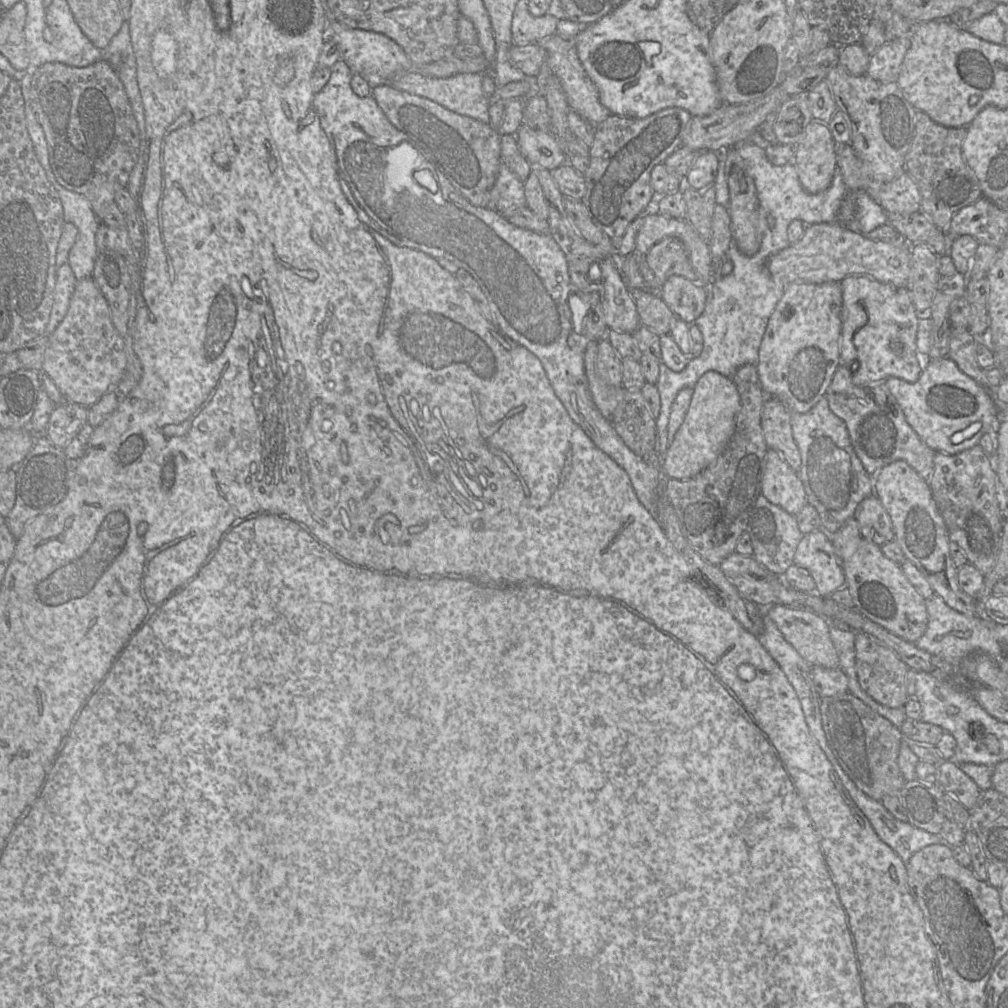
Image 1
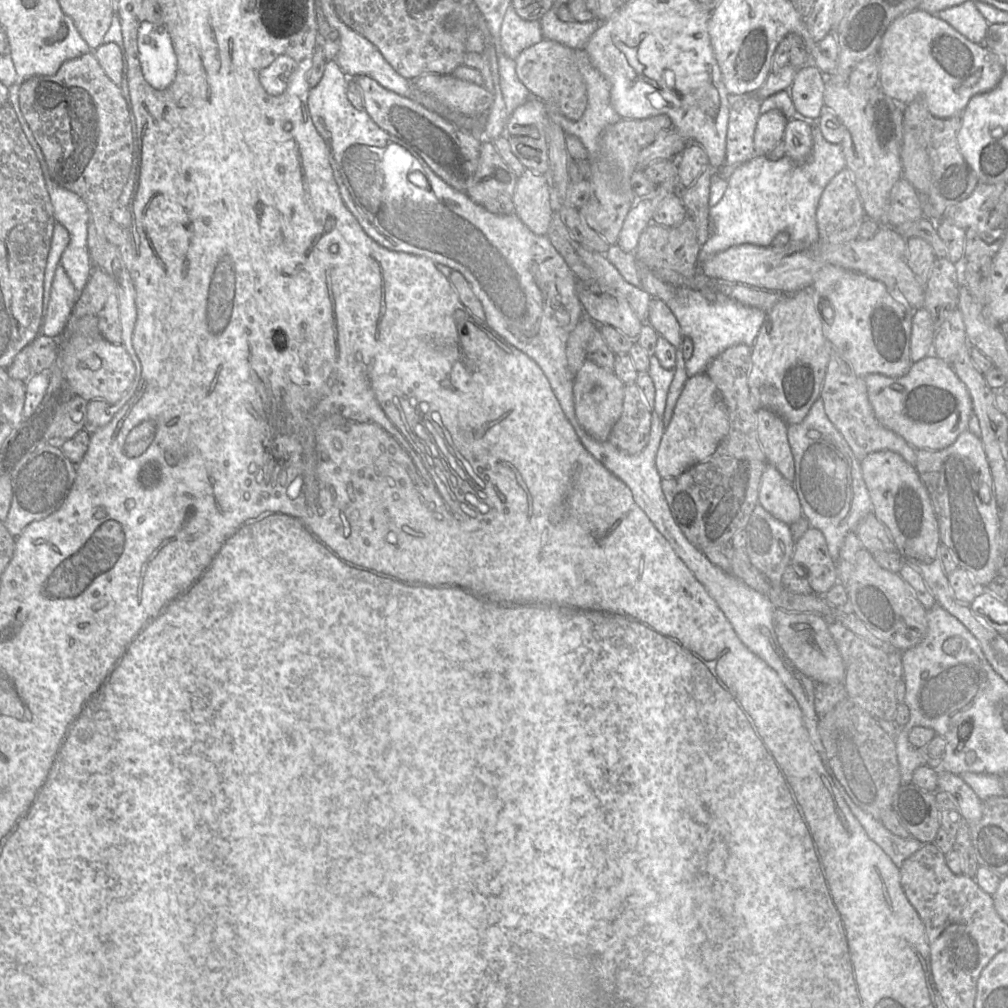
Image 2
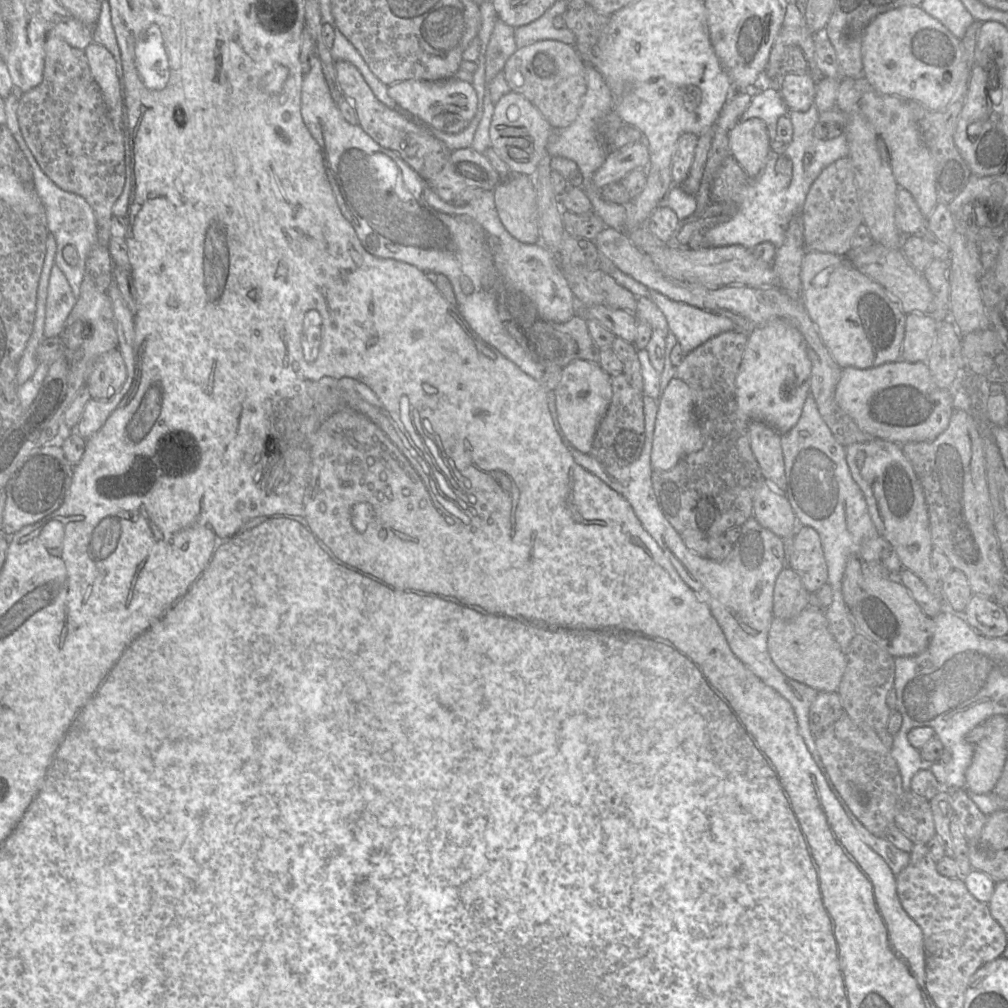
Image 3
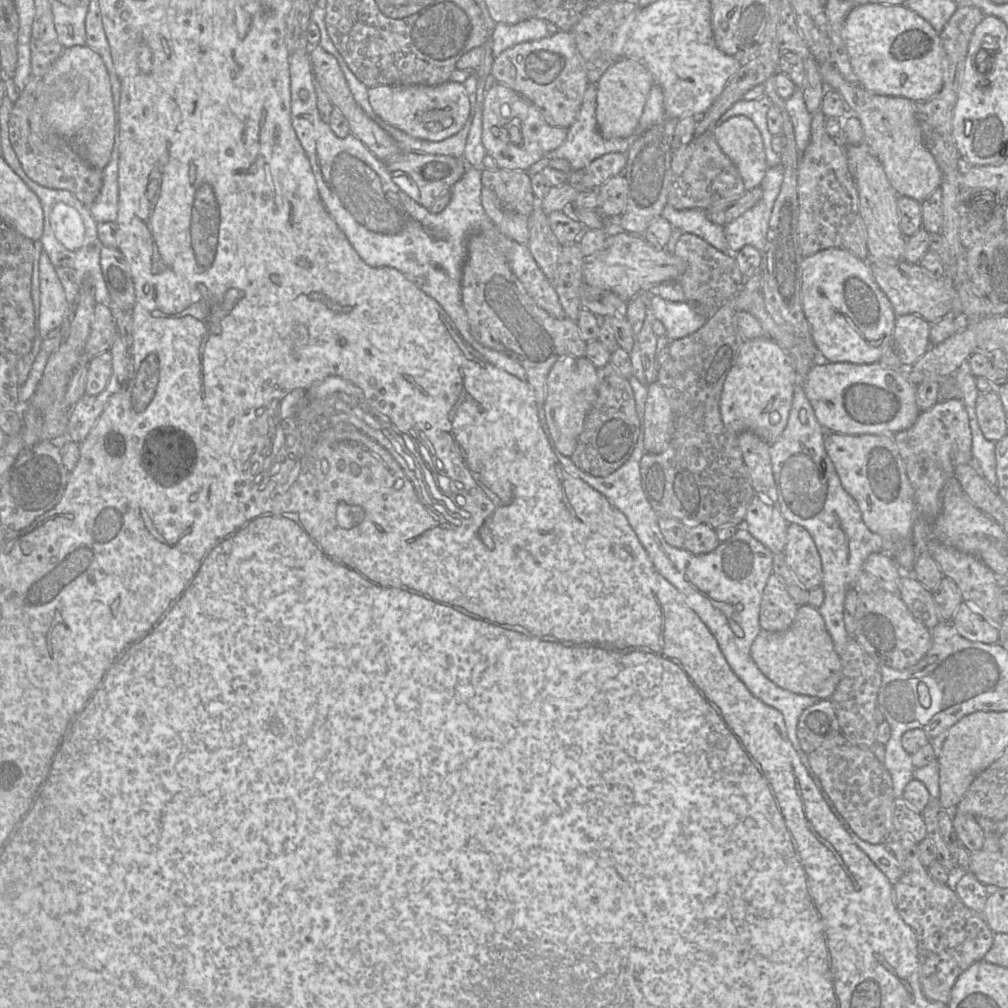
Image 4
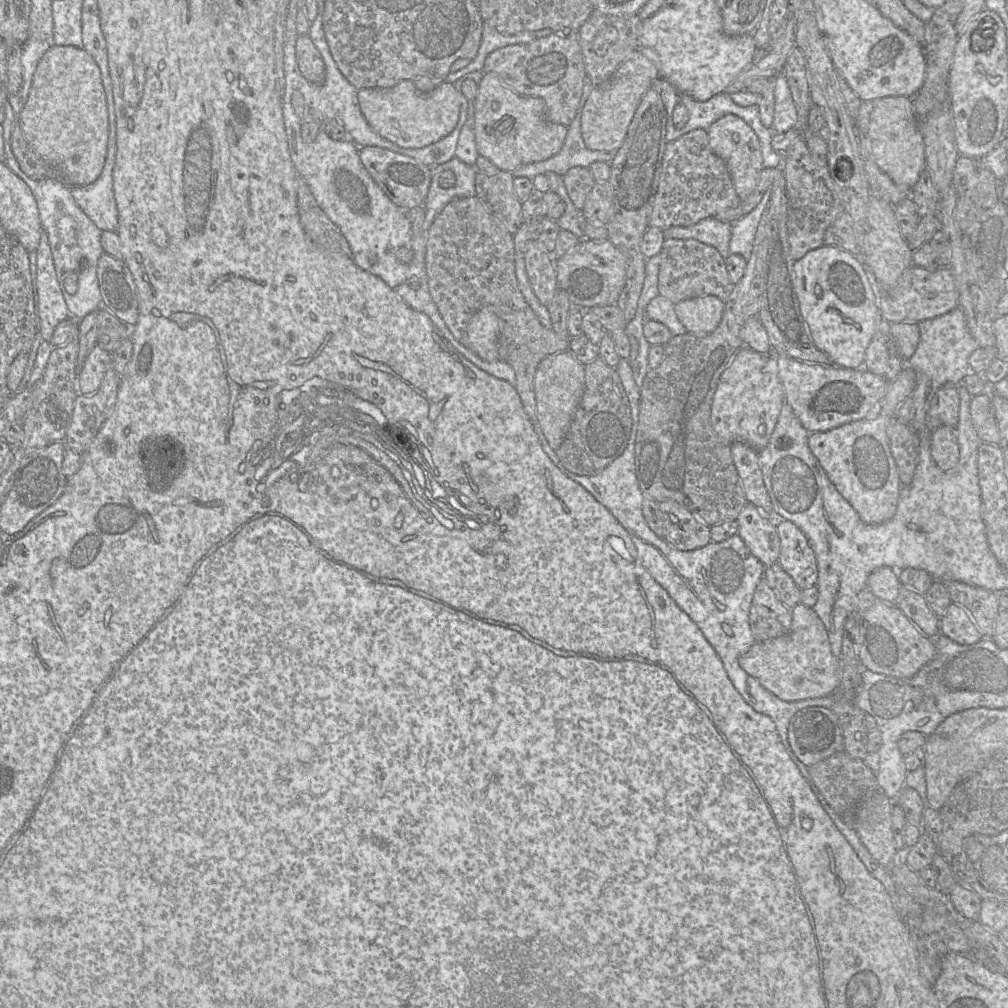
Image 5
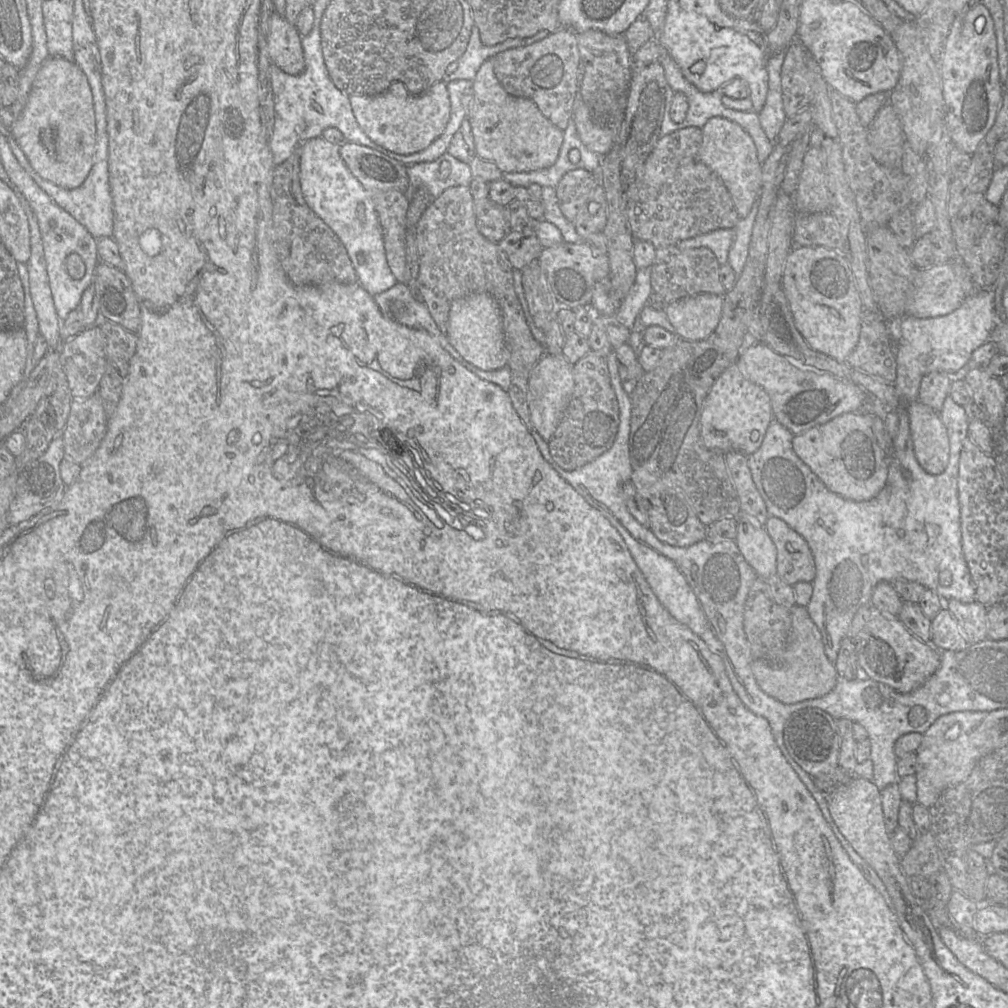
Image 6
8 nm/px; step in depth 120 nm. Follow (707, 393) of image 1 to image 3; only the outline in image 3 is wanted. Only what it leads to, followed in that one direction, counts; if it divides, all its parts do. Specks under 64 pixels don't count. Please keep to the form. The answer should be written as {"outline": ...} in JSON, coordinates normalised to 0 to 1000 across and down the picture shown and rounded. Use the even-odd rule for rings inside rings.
{"outline":[[[668,375],[652,397],[653,409],[648,430],[646,462],[648,466],[668,464],[680,452],[697,444],[698,437],[688,415],[688,396],[684,383]]]}

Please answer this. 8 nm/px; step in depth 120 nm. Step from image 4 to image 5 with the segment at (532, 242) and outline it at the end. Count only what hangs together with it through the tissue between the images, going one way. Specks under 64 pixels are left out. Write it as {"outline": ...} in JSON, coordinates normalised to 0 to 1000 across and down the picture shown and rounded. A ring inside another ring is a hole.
{"outline":[[[524,241],[524,247],[519,254],[527,286],[536,301],[544,304],[553,288],[549,253],[539,241]]]}

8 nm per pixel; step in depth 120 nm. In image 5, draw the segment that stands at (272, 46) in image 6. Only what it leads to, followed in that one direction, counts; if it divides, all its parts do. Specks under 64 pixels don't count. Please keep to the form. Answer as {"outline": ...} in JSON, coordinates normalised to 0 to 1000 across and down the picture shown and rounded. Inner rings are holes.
{"outline":[[[306,35],[295,37],[293,49],[298,72],[310,82],[319,82],[323,75],[322,63]]]}

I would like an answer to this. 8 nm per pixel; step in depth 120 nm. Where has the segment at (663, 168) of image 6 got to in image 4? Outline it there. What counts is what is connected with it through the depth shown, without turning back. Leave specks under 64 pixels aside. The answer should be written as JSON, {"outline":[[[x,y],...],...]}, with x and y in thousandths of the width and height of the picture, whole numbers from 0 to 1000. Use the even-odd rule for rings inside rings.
{"outline":[[[705,130],[688,135],[685,141],[667,149],[662,201],[672,208],[701,208],[712,200],[733,196],[739,190],[736,176],[715,149]]]}

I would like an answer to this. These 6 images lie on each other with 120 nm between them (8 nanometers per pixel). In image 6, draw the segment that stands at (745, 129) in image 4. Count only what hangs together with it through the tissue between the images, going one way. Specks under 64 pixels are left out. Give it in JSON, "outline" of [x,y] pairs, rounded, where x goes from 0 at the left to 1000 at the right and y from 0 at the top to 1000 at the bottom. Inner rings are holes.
{"outline":[[[717,116],[704,117],[696,127],[695,159],[706,168],[722,188],[731,211],[739,216],[747,201],[754,195],[757,185],[756,162],[746,136],[733,123]]]}

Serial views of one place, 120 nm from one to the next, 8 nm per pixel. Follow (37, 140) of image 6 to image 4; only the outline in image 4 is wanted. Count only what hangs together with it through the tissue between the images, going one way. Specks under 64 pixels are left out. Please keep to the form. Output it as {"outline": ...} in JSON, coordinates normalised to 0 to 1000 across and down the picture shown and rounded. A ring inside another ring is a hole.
{"outline":[[[87,46],[63,48],[43,77],[45,90],[38,94],[29,115],[35,132],[58,132],[90,165],[102,169],[114,143],[116,110],[110,82],[100,57]]]}

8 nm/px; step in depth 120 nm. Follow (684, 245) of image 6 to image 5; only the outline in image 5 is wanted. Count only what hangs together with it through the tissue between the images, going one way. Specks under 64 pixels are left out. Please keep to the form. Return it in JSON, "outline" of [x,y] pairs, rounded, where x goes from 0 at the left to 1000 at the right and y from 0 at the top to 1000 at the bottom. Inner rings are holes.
{"outline":[[[702,215],[685,224],[668,224],[659,230],[660,237],[689,237],[712,248],[717,256],[721,256],[725,236],[725,224],[721,220]]]}

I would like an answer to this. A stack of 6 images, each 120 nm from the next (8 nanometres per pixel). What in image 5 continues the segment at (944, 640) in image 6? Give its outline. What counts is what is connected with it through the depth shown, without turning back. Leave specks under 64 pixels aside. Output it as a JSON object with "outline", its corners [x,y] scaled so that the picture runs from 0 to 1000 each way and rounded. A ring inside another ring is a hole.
{"outline":[[[946,598],[933,613],[932,624],[934,629],[954,640],[964,640],[976,633],[961,608]]]}

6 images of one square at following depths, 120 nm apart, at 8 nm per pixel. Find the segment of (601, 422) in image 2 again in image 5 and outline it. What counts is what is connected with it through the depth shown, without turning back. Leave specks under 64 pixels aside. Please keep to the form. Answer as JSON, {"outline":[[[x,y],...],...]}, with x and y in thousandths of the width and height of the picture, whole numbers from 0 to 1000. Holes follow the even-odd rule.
{"outline":[[[563,347],[541,354],[533,364],[530,374],[532,416],[550,447],[559,438],[568,412],[577,395],[580,382],[579,363]]]}

